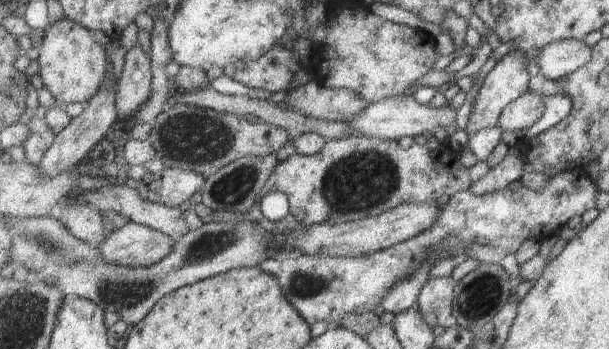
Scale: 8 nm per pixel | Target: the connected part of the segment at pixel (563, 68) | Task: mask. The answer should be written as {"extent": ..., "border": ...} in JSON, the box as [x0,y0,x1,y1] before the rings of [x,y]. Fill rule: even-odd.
{"extent":[535,40,590,82],"border":[[[560,40],[549,42],[537,54],[535,64],[539,68],[539,75],[548,82],[556,82],[559,78],[570,74],[587,64],[590,60],[590,48],[583,41]]]}

